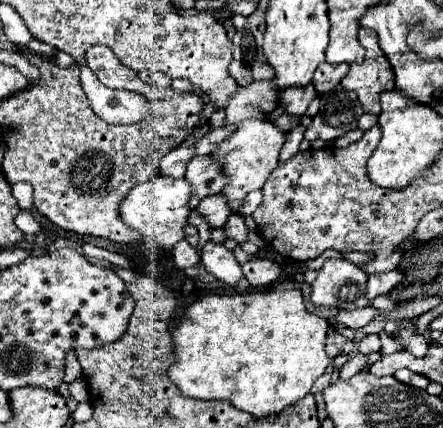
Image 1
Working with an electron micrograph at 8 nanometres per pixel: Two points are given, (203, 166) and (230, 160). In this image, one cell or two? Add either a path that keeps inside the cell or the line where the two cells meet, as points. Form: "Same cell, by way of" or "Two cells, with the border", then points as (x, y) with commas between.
Two cells, with the border (211, 156), (215, 157), (220, 162), (220, 165), (222, 165), (225, 171), (226, 186), (224, 187), (224, 190), (221, 192), (221, 194)

